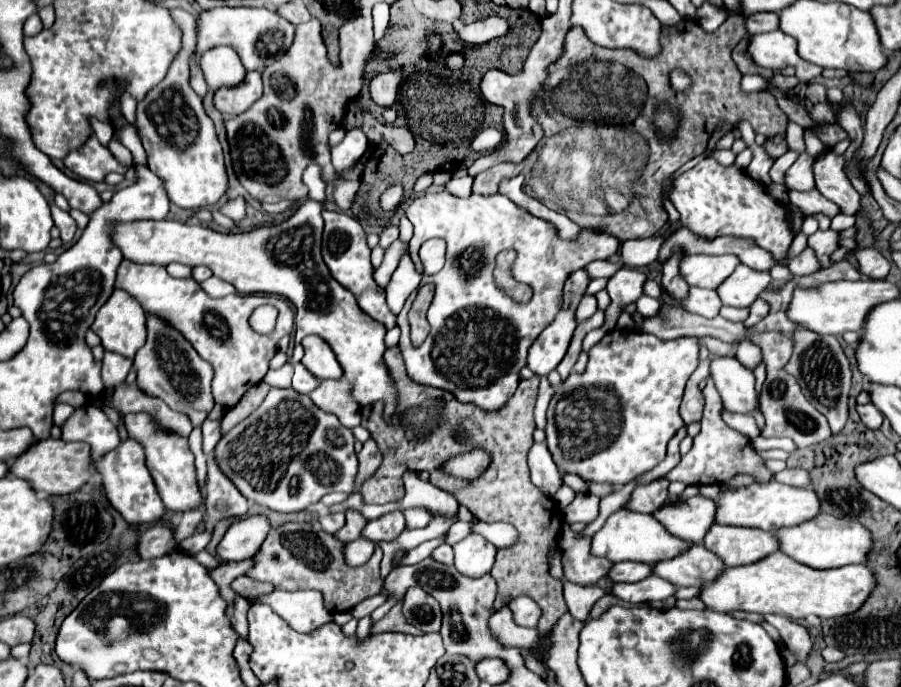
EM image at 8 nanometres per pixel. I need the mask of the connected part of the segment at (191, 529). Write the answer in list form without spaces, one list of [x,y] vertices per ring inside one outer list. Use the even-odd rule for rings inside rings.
[[[199,509],[183,513],[181,521],[174,530],[174,539],[176,542],[180,544],[184,539],[194,535],[203,517],[204,514]]]

